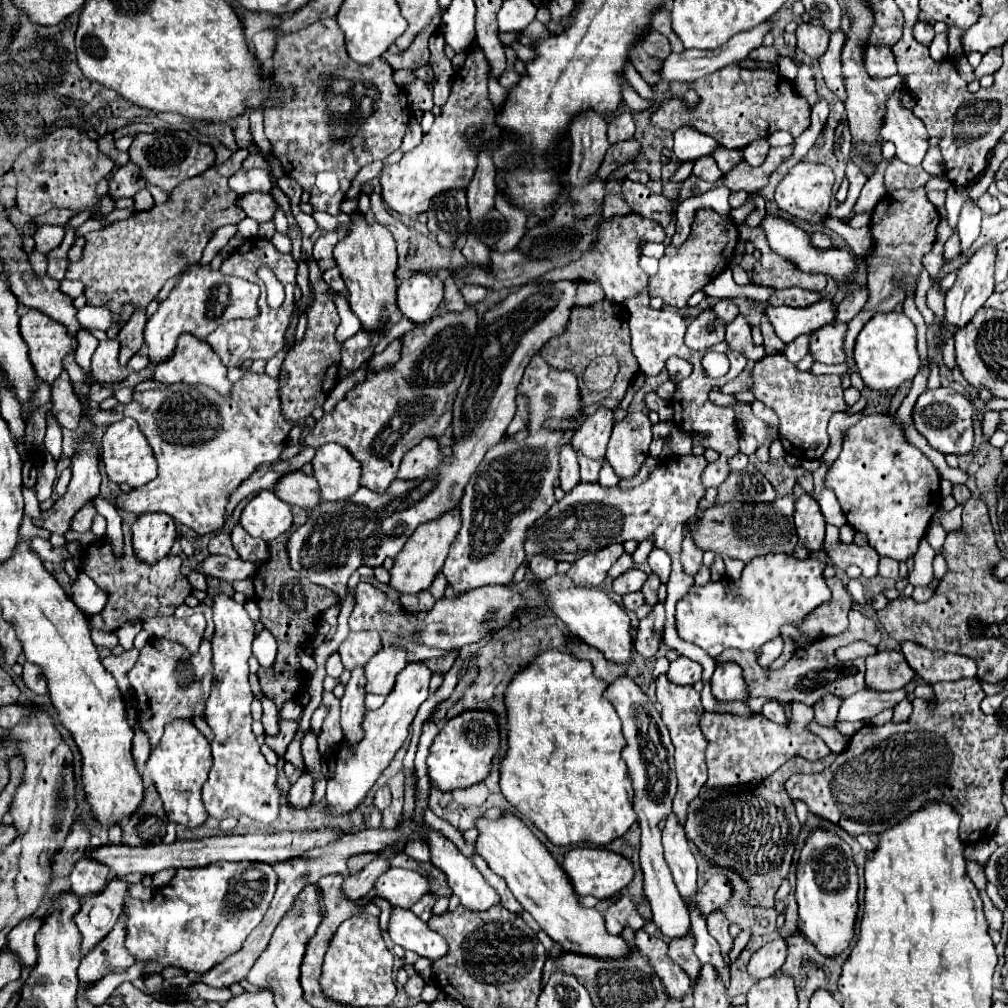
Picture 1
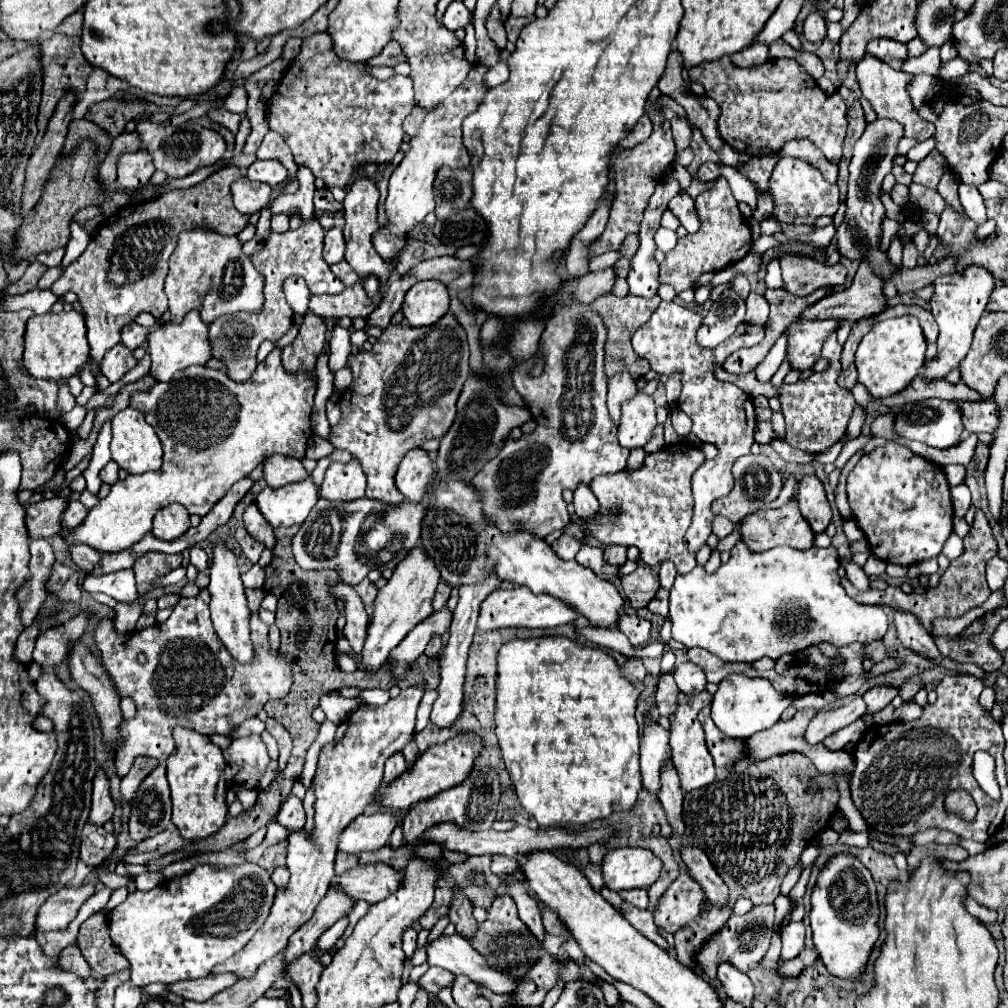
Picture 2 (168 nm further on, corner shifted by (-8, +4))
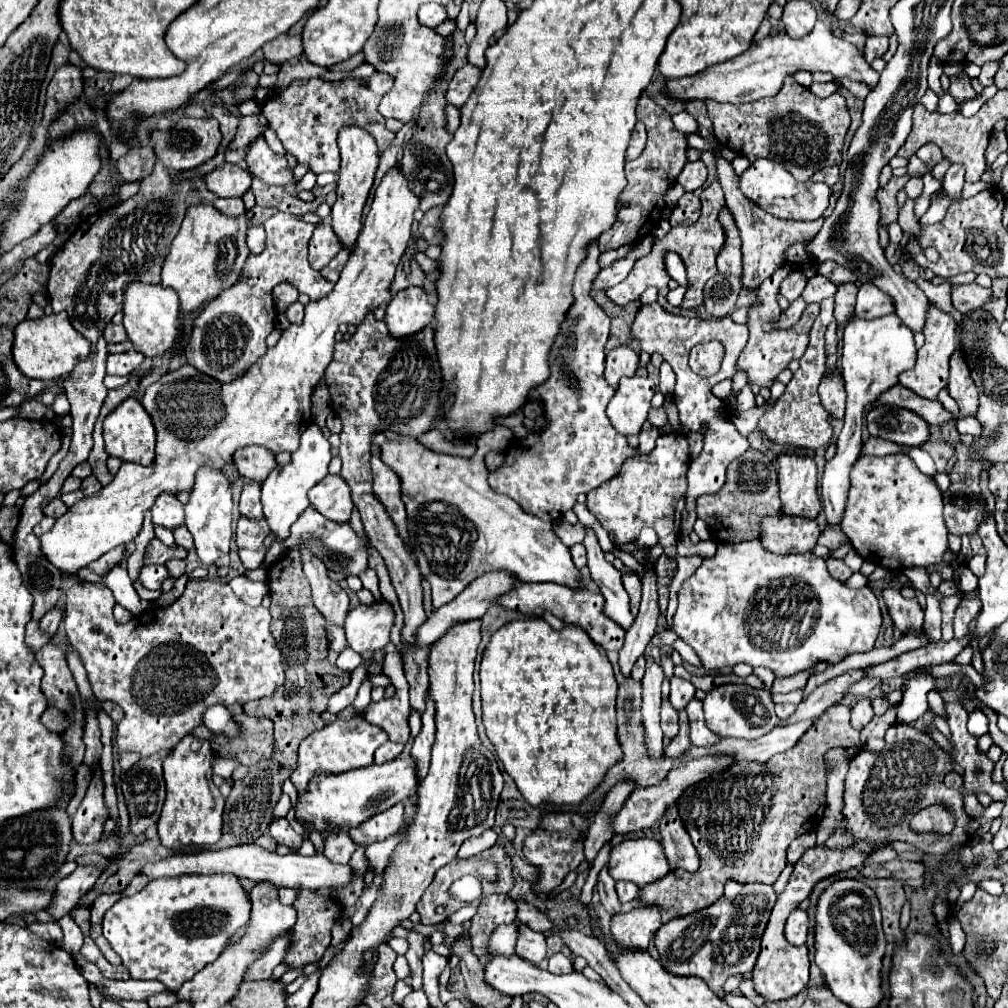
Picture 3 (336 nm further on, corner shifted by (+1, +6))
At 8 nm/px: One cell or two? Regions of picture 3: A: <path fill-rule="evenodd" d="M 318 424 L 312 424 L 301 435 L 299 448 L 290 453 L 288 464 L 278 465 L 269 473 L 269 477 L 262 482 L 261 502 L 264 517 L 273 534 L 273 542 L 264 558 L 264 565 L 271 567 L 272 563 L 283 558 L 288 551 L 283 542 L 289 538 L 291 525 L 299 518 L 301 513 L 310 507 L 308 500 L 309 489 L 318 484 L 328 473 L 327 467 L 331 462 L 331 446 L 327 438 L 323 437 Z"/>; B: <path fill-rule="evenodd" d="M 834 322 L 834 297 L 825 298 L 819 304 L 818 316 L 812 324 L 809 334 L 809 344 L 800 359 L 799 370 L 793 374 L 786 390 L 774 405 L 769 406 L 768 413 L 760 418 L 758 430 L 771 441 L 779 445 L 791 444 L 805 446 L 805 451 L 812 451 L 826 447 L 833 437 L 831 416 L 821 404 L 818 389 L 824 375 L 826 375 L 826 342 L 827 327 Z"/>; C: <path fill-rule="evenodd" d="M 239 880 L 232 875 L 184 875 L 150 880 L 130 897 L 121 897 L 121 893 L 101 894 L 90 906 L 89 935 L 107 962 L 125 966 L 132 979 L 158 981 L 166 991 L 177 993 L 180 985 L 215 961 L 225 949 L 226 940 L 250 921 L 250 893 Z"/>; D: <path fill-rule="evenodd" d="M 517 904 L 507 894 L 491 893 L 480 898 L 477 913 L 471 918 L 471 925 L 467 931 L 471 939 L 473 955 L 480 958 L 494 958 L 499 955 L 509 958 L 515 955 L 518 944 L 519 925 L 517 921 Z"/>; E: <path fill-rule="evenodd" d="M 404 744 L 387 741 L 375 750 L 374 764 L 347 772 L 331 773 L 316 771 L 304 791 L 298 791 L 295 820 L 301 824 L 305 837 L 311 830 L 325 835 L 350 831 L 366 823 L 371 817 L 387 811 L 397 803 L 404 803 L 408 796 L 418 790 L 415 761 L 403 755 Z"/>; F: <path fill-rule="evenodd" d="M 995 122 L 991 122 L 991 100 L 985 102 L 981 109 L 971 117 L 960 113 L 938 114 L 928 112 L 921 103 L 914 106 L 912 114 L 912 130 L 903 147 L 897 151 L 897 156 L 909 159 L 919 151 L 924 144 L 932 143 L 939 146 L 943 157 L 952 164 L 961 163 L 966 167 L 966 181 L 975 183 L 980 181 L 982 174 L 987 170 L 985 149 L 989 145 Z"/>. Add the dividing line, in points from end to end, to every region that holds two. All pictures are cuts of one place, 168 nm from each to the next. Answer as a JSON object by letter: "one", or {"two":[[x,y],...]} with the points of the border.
{"A":"one","B":"one","C":{"two":[[121,898],[103,915],[101,933],[109,946],[120,957],[122,964]]},"D":{"two":[[515,920],[501,923],[490,934],[487,940],[487,956]]},"E":{"two":[[402,754],[383,763],[374,764]]},"F":"one"}

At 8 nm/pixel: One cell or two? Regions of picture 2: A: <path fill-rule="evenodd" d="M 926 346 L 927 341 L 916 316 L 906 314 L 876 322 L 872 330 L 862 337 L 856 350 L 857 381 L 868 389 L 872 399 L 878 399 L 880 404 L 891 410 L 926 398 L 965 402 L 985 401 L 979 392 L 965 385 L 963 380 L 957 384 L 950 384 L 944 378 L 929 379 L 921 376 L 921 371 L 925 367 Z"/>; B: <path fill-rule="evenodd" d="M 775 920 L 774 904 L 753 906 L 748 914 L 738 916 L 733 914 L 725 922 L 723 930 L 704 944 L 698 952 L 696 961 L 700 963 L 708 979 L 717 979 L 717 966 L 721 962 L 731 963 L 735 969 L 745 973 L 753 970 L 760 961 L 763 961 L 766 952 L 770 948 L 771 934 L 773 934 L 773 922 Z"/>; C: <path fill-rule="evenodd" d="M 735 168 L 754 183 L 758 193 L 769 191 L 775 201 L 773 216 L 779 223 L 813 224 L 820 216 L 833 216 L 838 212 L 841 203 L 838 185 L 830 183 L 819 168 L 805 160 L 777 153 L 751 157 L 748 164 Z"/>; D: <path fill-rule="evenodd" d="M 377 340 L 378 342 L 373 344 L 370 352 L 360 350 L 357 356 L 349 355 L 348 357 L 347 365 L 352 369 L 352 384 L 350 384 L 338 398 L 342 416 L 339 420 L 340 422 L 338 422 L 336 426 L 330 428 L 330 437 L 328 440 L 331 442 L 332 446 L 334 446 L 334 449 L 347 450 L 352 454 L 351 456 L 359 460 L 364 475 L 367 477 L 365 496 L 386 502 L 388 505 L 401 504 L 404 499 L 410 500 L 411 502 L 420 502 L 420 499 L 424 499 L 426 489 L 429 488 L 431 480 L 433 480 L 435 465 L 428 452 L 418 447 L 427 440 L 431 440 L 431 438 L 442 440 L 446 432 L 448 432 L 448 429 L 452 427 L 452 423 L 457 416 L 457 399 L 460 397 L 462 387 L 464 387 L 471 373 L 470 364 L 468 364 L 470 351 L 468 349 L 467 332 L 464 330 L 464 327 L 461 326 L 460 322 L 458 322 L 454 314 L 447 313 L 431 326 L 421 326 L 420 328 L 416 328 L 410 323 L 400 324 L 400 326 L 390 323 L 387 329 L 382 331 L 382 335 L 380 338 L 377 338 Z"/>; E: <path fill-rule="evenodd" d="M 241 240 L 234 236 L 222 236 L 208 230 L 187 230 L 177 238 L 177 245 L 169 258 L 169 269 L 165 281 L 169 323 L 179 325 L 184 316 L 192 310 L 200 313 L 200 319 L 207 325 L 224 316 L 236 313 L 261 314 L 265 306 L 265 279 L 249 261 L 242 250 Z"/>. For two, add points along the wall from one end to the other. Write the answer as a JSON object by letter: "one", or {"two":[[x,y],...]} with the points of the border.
{"A":{"two":[[920,375],[916,375],[900,391],[878,399]]},"B":"one","C":{"two":[[779,156],[771,171],[767,189]]},"D":{"two":[[417,448],[414,447],[399,462],[395,472],[395,485],[405,498]]},"E":"one"}

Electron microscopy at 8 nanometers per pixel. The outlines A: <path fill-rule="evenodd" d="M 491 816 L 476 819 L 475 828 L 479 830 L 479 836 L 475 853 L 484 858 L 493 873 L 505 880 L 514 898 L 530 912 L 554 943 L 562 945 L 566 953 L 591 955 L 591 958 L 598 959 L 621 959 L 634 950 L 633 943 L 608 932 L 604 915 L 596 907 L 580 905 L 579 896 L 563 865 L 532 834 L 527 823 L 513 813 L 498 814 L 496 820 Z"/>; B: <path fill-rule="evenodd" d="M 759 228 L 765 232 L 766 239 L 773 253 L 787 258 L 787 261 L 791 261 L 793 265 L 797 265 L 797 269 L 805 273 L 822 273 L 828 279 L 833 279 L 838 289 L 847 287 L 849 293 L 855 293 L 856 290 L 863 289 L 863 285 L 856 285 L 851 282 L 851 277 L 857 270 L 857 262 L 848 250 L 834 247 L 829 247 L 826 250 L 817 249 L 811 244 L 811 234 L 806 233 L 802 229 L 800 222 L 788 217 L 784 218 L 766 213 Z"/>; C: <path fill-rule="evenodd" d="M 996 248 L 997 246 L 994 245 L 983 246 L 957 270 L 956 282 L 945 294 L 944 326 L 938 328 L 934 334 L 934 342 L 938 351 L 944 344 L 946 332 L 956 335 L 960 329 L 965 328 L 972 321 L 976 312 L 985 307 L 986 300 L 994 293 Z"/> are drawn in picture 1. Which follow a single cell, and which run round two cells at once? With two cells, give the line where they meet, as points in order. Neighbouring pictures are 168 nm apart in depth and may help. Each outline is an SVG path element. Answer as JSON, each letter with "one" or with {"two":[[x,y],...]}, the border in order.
{"A":"one","B":"one","C":"one"}

